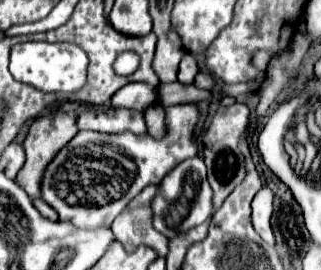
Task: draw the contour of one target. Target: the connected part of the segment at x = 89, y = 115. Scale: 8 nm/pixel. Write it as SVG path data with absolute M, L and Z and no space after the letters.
M113 109L107 111L83 111L77 117L79 131L99 131L99 133L137 133L145 135L147 125L141 113L117 113Z

